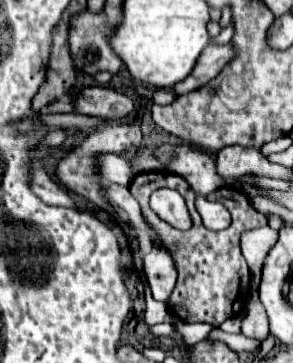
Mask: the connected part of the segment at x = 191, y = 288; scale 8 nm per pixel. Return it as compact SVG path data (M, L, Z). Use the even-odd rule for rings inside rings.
M140 172L134 176L134 180L130 182L130 192L134 194L134 198L138 198L142 212L146 216L146 220L158 230L164 248L172 254L176 268L178 268L178 282L176 288L168 300L170 310L184 322L208 322L212 326L220 326L226 318L238 316L240 310L244 308L244 298L250 292L250 276L248 276L248 266L246 260L240 252L240 234L244 230L250 228L258 228L258 226L266 226L266 218L264 214L256 212L250 198L242 192L242 190L232 190L232 188L220 188L212 194L208 194L208 198L214 198L222 204L226 204L226 208L232 214L232 224L226 230L220 232L212 232L206 230L202 226L202 220L194 208L194 198L196 194L190 190L190 186L186 184L186 180L182 176L170 174L170 172ZM158 188L174 188L182 194L182 198L188 204L188 210L192 214L194 226L188 232L180 232L176 228L172 228L168 222L160 220L158 214L150 208L148 198L154 190ZM236 300L236 312L232 312Z

